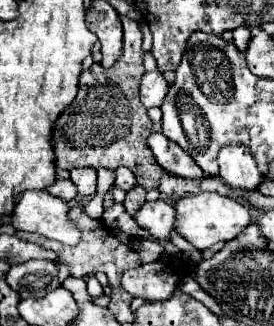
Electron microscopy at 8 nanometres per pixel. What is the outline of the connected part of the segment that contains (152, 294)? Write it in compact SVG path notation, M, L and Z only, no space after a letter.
M162 255L160 259L146 263L138 269L130 269L122 275L122 287L132 297L144 297L150 301L166 301L186 275L196 265L176 255Z

